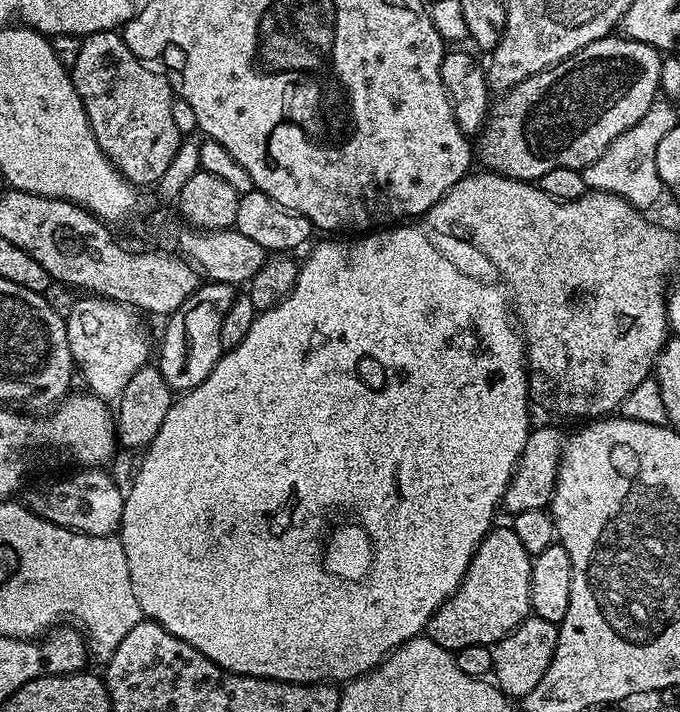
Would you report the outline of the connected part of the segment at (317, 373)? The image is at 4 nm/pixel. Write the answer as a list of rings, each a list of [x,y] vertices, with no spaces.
[[[404,222],[404,223],[401,223],[401,224],[400,224],[400,225],[399,225],[399,226],[384,226],[384,227],[381,227],[381,228],[380,228],[380,229],[379,229],[379,230],[372,230],[372,231],[369,231],[369,232],[368,232],[368,233],[367,233],[367,234],[360,234],[360,235],[357,235],[357,236],[356,236],[356,237],[355,237],[355,238],[320,238],[320,239],[324,239],[324,240],[320,240],[320,241],[318,241],[318,240],[319,240],[319,239],[317,239],[317,240],[316,240],[316,241],[315,241],[315,243],[313,243],[313,244],[312,244],[312,245],[311,245],[311,248],[312,248],[312,247],[313,247],[313,248],[312,248],[312,253],[310,253],[310,254],[309,254],[309,256],[308,256],[308,257],[306,257],[306,258],[305,258],[305,260],[304,260],[304,264],[303,264],[303,260],[302,260],[302,263],[301,263],[301,264],[300,264],[300,265],[299,265],[299,268],[298,268],[298,271],[297,271],[297,273],[296,273],[296,281],[295,281],[295,282],[294,282],[294,286],[293,286],[293,287],[292,287],[292,288],[291,288],[291,290],[290,290],[290,291],[288,291],[288,293],[287,293],[287,294],[286,294],[286,298],[285,298],[285,299],[284,299],[284,300],[283,300],[283,301],[282,301],[282,302],[278,302],[278,303],[277,303],[277,304],[275,304],[275,306],[274,306],[274,307],[272,307],[272,308],[266,308],[266,309],[263,309],[263,311],[261,311],[261,312],[260,312],[260,313],[259,313],[259,315],[257,315],[257,318],[256,318],[256,321],[255,321],[255,322],[254,322],[254,323],[253,323],[253,324],[252,324],[252,325],[251,325],[251,326],[250,326],[250,334],[246,334],[246,338],[242,338],[242,342],[238,342],[238,346],[234,346],[234,347],[233,347],[233,348],[229,348],[229,349],[227,349],[227,351],[225,351],[225,352],[224,352],[224,353],[223,353],[223,355],[221,355],[221,358],[220,358],[220,361],[218,361],[218,363],[216,363],[216,365],[215,365],[215,366],[214,366],[214,370],[210,370],[210,374],[209,374],[209,375],[208,375],[208,376],[207,376],[207,378],[206,378],[206,379],[204,379],[204,380],[203,380],[203,381],[202,381],[202,382],[201,382],[201,384],[199,384],[199,385],[198,385],[198,387],[196,387],[196,388],[190,388],[190,389],[188,389],[188,391],[187,391],[187,392],[185,392],[185,393],[183,393],[183,395],[181,395],[181,396],[180,396],[180,397],[179,397],[179,398],[176,398],[176,399],[173,399],[173,402],[172,402],[172,405],[171,405],[171,406],[170,406],[170,410],[169,410],[169,411],[168,411],[168,413],[167,413],[167,414],[166,414],[166,419],[164,419],[164,421],[163,421],[163,422],[162,422],[162,426],[161,426],[161,428],[159,428],[159,430],[158,430],[158,434],[154,434],[154,438],[153,438],[153,439],[152,439],[152,441],[150,441],[150,443],[148,443],[148,447],[147,447],[147,448],[145,448],[145,449],[143,449],[143,452],[142,452],[142,455],[141,455],[141,456],[144,456],[144,457],[142,457],[142,458],[141,458],[141,460],[140,460],[140,469],[138,469],[138,470],[137,470],[137,472],[136,472],[136,477],[134,477],[134,478],[133,478],[133,480],[132,480],[132,485],[130,485],[130,486],[129,486],[129,488],[126,488],[126,495],[125,495],[125,497],[124,497],[124,509],[123,509],[123,510],[122,510],[122,522],[121,522],[121,523],[120,523],[120,527],[119,527],[119,529],[118,529],[118,538],[119,538],[119,540],[120,540],[120,541],[121,541],[121,542],[122,542],[122,550],[126,550],[126,562],[127,562],[127,563],[128,563],[128,565],[129,565],[129,566],[130,566],[130,582],[131,582],[131,583],[132,583],[132,592],[133,592],[133,593],[134,593],[134,594],[135,594],[135,595],[136,595],[136,597],[137,597],[137,598],[138,598],[138,606],[139,606],[139,607],[140,607],[140,611],[141,611],[141,613],[143,613],[143,615],[144,615],[144,616],[145,616],[145,617],[147,617],[147,619],[150,619],[150,620],[153,620],[153,622],[155,622],[155,623],[156,623],[156,624],[160,624],[160,625],[162,625],[162,627],[163,627],[163,628],[165,628],[165,629],[166,629],[166,630],[170,630],[170,634],[174,634],[174,635],[175,635],[175,636],[177,636],[177,637],[178,637],[178,638],[182,638],[182,639],[183,639],[183,640],[184,640],[184,641],[185,641],[185,642],[187,642],[187,644],[189,644],[189,645],[190,645],[190,646],[194,646],[194,650],[198,650],[198,651],[199,651],[199,652],[201,652],[201,653],[202,653],[202,654],[203,654],[203,655],[204,655],[204,656],[205,656],[205,657],[206,657],[206,658],[210,658],[210,662],[214,662],[214,663],[215,663],[215,664],[217,664],[217,665],[218,665],[218,666],[222,666],[222,667],[223,667],[223,668],[224,668],[224,669],[226,669],[226,671],[228,671],[228,672],[233,672],[233,673],[234,673],[234,674],[242,674],[242,675],[243,675],[243,676],[257,676],[257,677],[258,677],[258,678],[266,678],[266,679],[267,679],[267,680],[281,680],[281,681],[282,681],[282,682],[290,682],[290,683],[291,683],[291,684],[318,684],[318,683],[321,683],[321,682],[347,682],[347,681],[349,681],[349,680],[354,680],[354,679],[356,679],[356,677],[357,677],[357,676],[362,676],[362,675],[364,675],[364,673],[365,673],[365,672],[370,672],[370,671],[372,671],[372,669],[374,669],[374,668],[377,668],[377,667],[378,667],[378,665],[380,665],[380,664],[381,664],[381,663],[382,663],[382,661],[383,661],[383,660],[385,660],[385,659],[386,659],[386,658],[387,658],[387,657],[388,657],[388,654],[389,654],[389,653],[390,653],[390,652],[392,652],[392,651],[394,651],[394,650],[395,650],[395,648],[398,648],[398,647],[400,647],[400,645],[401,645],[401,644],[405,644],[405,642],[406,642],[406,641],[408,641],[408,640],[409,640],[409,639],[410,639],[410,638],[414,638],[414,637],[415,637],[415,636],[419,636],[419,635],[421,635],[421,633],[423,633],[423,632],[424,632],[424,631],[425,631],[425,629],[427,629],[427,627],[428,627],[428,623],[429,623],[429,622],[430,622],[430,618],[431,618],[431,617],[432,617],[432,616],[433,616],[433,615],[434,615],[434,614],[435,614],[435,612],[436,612],[436,611],[437,611],[437,610],[438,610],[438,609],[440,609],[440,608],[441,608],[441,606],[442,606],[442,605],[444,605],[444,604],[445,604],[445,602],[447,602],[447,600],[448,600],[448,599],[449,599],[449,598],[451,598],[451,596],[452,596],[452,595],[453,595],[453,594],[454,594],[454,593],[455,593],[455,592],[456,592],[456,591],[457,591],[457,590],[458,590],[458,586],[459,586],[459,585],[460,585],[460,583],[461,583],[461,582],[462,582],[462,578],[463,578],[463,577],[464,577],[464,575],[465,575],[465,574],[466,574],[466,570],[467,570],[467,569],[468,569],[468,567],[469,567],[469,566],[470,566],[470,562],[471,562],[471,561],[472,561],[472,556],[473,556],[473,554],[475,554],[475,553],[476,553],[476,551],[477,551],[477,550],[478,550],[478,546],[479,546],[479,545],[480,545],[480,543],[481,543],[481,542],[482,542],[482,541],[484,541],[484,539],[485,539],[485,538],[486,538],[486,534],[487,534],[487,533],[488,533],[488,532],[490,532],[490,531],[492,531],[492,529],[493,529],[493,527],[494,527],[494,521],[492,521],[492,519],[494,519],[494,518],[495,518],[495,516],[496,516],[496,508],[497,508],[497,512],[498,512],[498,509],[499,509],[499,508],[500,508],[500,507],[501,507],[501,504],[502,504],[502,501],[503,501],[503,498],[504,498],[504,491],[506,491],[506,490],[507,490],[507,488],[508,488],[508,483],[509,483],[509,482],[510,482],[510,478],[511,478],[511,477],[512,477],[512,472],[513,472],[513,471],[514,471],[514,469],[515,469],[515,468],[516,468],[516,463],[517,463],[517,462],[519,462],[519,460],[520,460],[520,456],[521,456],[521,455],[522,455],[522,454],[523,454],[523,452],[524,452],[524,447],[525,447],[525,446],[526,446],[526,438],[527,438],[527,437],[528,437],[528,434],[529,434],[529,431],[530,431],[530,423],[529,423],[529,424],[528,424],[528,408],[529,408],[529,409],[530,409],[530,397],[529,397],[529,394],[528,394],[528,358],[527,358],[527,355],[526,355],[526,349],[525,349],[525,346],[524,346],[524,338],[523,338],[523,335],[521,335],[521,333],[520,333],[520,332],[519,332],[519,331],[518,331],[518,328],[517,328],[517,325],[516,325],[516,324],[515,324],[515,323],[514,323],[514,312],[513,312],[513,309],[512,309],[512,308],[511,308],[511,307],[510,307],[510,300],[509,300],[509,297],[508,297],[508,296],[507,296],[507,295],[506,295],[506,292],[505,292],[505,289],[504,289],[504,288],[503,288],[503,287],[501,287],[501,285],[500,285],[500,284],[499,284],[499,283],[496,283],[496,284],[497,284],[497,285],[496,285],[496,284],[487,284],[487,282],[486,282],[486,281],[484,281],[484,280],[475,280],[475,278],[474,278],[474,277],[472,277],[472,276],[467,276],[467,274],[466,274],[466,273],[464,273],[464,272],[463,272],[463,270],[462,270],[462,269],[460,269],[460,268],[459,268],[459,266],[458,266],[458,265],[456,265],[456,264],[455,264],[455,262],[454,262],[454,261],[452,261],[452,260],[451,260],[451,258],[450,258],[450,257],[448,257],[448,256],[443,256],[443,254],[442,254],[442,253],[440,253],[440,252],[439,252],[439,250],[438,250],[438,249],[436,249],[436,248],[435,248],[435,246],[434,246],[434,245],[432,245],[432,240],[433,240],[433,237],[432,237],[432,236],[431,236],[431,235],[429,235],[429,233],[428,233],[428,232],[427,232],[427,231],[425,231],[425,229],[424,229],[424,228],[423,228],[423,227],[421,227],[421,228],[422,228],[422,229],[420,229],[420,228],[411,228],[411,226],[410,226],[410,225],[411,225],[411,223],[408,223],[408,222]]]

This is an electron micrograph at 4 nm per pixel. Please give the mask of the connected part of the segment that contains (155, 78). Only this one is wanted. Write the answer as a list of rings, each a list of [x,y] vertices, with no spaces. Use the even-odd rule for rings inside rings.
[[[113,30],[95,32],[81,39],[78,58],[74,58],[70,65],[70,75],[80,100],[84,103],[88,121],[94,130],[94,138],[100,149],[110,158],[112,165],[132,184],[159,185],[162,174],[166,174],[170,162],[174,162],[174,154],[178,154],[182,139],[178,126],[174,126],[174,93],[163,72],[139,60],[127,48],[123,35]]]

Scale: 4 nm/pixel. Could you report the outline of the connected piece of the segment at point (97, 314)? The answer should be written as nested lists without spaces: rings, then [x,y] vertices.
[[[88,298],[92,300],[77,299],[66,320],[68,326],[68,341],[70,342],[70,354],[72,363],[84,375],[88,383],[87,391],[93,396],[99,396],[105,402],[115,401],[126,390],[126,382],[138,374],[148,363],[148,336],[140,325],[141,317],[127,304],[118,304],[114,300],[103,298]]]

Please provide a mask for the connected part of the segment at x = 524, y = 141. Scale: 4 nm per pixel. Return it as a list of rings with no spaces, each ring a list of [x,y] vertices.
[[[609,34],[590,42],[582,50],[578,50],[570,58],[558,62],[545,72],[534,74],[510,91],[503,93],[500,100],[491,105],[488,118],[484,121],[479,133],[478,160],[485,169],[509,176],[512,180],[539,181],[546,170],[554,170],[558,166],[579,168],[581,170],[594,163],[650,106],[658,99],[660,92],[661,49],[653,44],[630,40],[620,34]]]

